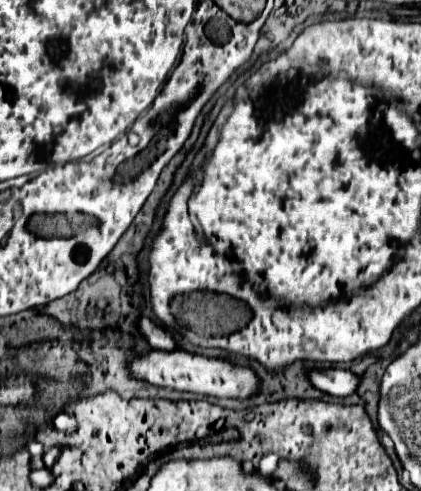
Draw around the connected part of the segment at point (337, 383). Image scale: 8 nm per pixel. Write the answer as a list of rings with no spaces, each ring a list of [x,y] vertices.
[[[310,369],[306,375],[316,389],[334,397],[348,397],[358,385],[358,375],[346,369]]]

